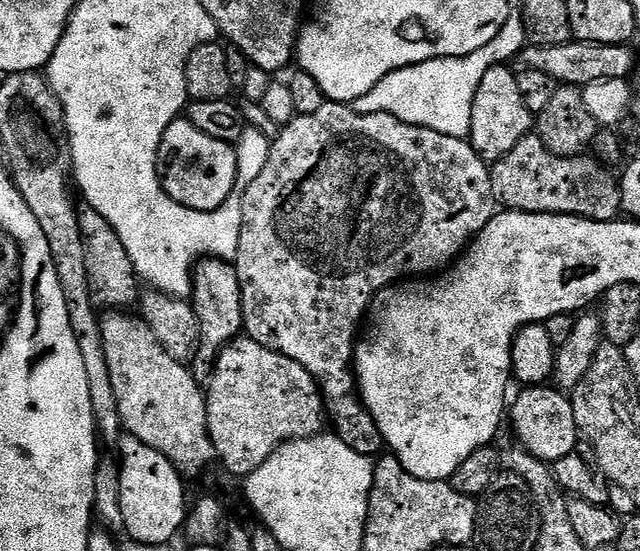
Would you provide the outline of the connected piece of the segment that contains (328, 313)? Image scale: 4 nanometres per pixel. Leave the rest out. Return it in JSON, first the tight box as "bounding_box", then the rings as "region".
{"bounding_box":[233,101,497,456],"region":[[[324,101],[321,109],[317,109],[317,113],[296,115],[291,123],[282,124],[279,135],[272,142],[269,161],[265,161],[265,169],[261,169],[253,185],[249,185],[249,189],[242,192],[241,237],[233,262],[237,269],[237,277],[241,281],[243,331],[246,338],[265,345],[265,349],[273,349],[297,361],[297,365],[301,365],[314,377],[319,387],[326,418],[330,426],[331,423],[335,426],[332,427],[333,434],[341,441],[345,441],[345,445],[349,445],[349,449],[357,453],[378,456],[385,447],[383,434],[381,429],[377,429],[377,421],[363,404],[353,366],[355,345],[361,331],[361,324],[378,291],[398,284],[404,277],[427,277],[454,264],[479,231],[485,229],[485,225],[489,225],[489,221],[497,214],[490,166],[471,148],[467,139],[449,137],[433,129],[409,125],[405,121],[397,121],[397,117],[389,113],[362,115],[355,111],[354,106],[346,103]]]}

